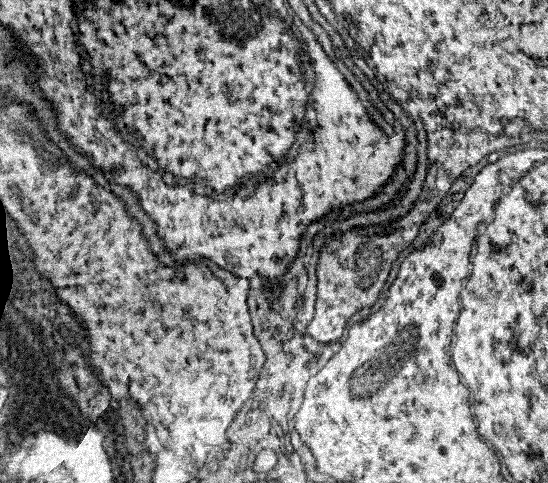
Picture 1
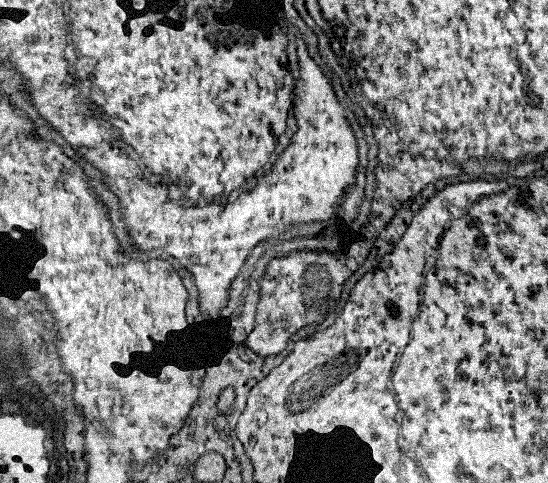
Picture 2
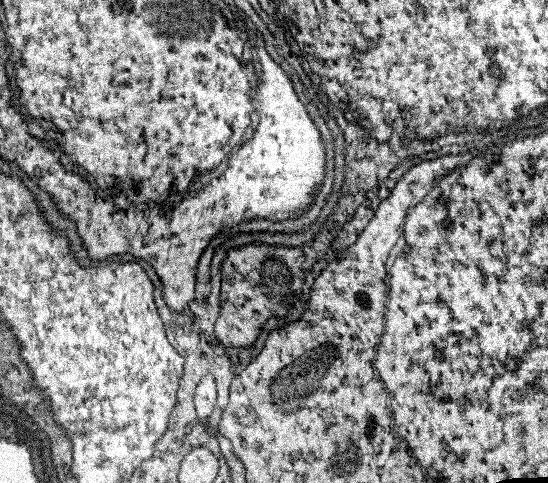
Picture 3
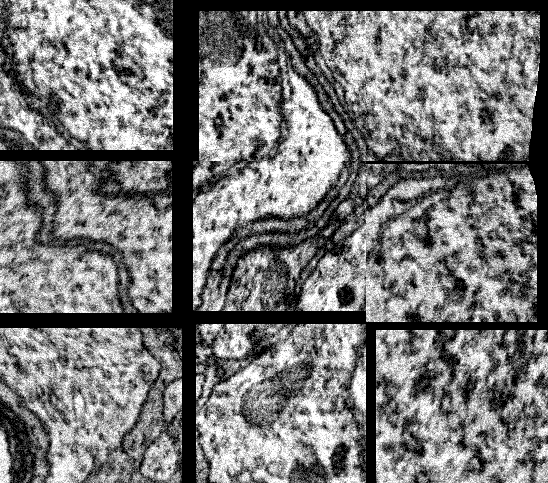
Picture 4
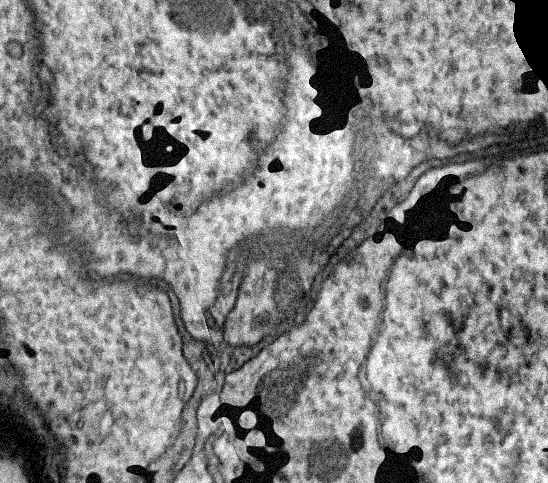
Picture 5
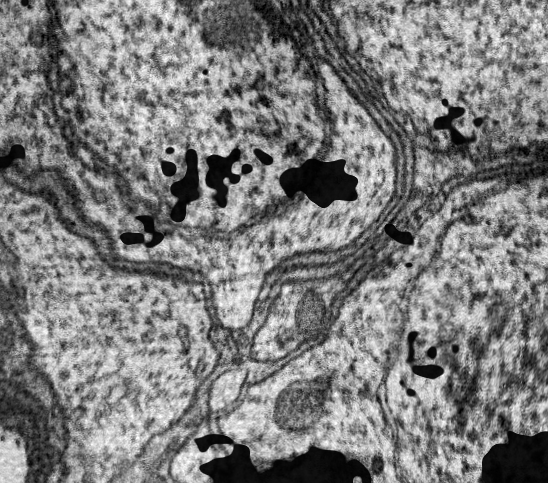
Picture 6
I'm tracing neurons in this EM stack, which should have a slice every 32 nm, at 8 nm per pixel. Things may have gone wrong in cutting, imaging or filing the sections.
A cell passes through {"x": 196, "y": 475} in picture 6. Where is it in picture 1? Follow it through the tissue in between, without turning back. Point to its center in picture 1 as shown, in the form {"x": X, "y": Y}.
{"x": 266, "y": 460}

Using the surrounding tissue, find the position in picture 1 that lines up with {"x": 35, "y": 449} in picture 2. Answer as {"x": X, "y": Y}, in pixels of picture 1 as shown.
{"x": 93, "y": 455}

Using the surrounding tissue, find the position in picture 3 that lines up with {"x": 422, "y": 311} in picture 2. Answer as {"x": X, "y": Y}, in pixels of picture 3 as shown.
{"x": 392, "y": 299}

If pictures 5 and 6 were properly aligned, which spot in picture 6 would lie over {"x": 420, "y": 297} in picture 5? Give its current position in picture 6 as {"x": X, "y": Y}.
{"x": 447, "y": 308}

